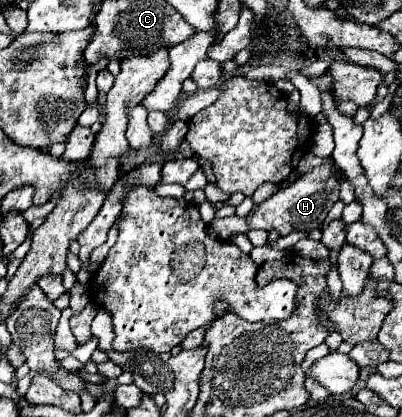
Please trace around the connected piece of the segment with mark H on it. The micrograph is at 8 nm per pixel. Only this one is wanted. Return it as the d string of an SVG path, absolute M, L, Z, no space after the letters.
M326 160L322 162L318 168L306 172L304 176L300 176L296 182L292 182L290 186L278 190L272 198L268 198L266 202L258 204L248 216L248 224L250 228L262 228L262 230L278 230L282 226L292 226L296 230L320 230L330 208L338 202L338 194L340 194L340 174L338 168Z

